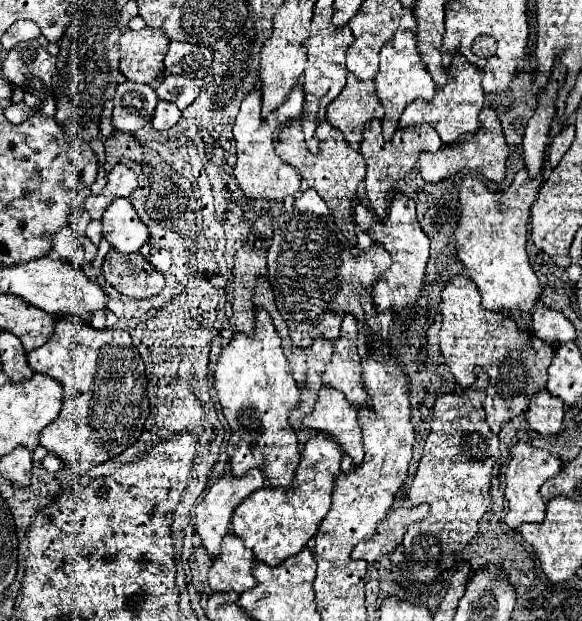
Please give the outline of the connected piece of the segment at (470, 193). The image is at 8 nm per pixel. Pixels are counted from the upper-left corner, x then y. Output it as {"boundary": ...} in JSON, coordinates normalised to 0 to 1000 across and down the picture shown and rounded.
{"boundary":[[[905,271],[892,274],[881,287],[881,293],[871,303],[854,303],[844,293],[833,293],[826,287],[799,283],[792,300],[789,300],[789,322],[792,322],[792,354],[782,367],[782,383],[785,383],[785,409],[792,422],[799,425],[806,448],[820,457],[830,483],[833,499],[847,502],[916,502],[916,493],[926,486],[933,473],[933,461],[916,438],[902,396],[905,396],[905,354],[909,354],[909,335],[923,319],[923,309],[930,303],[930,287],[912,290],[905,280]]]}

